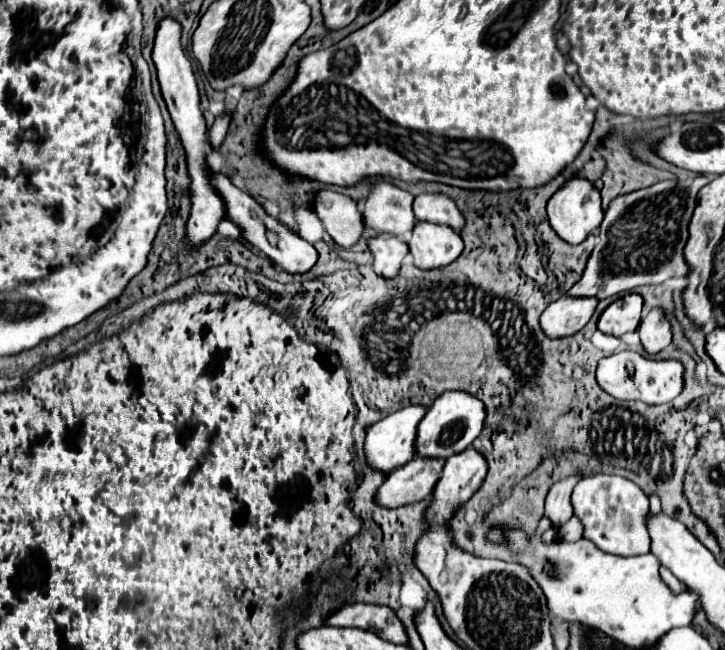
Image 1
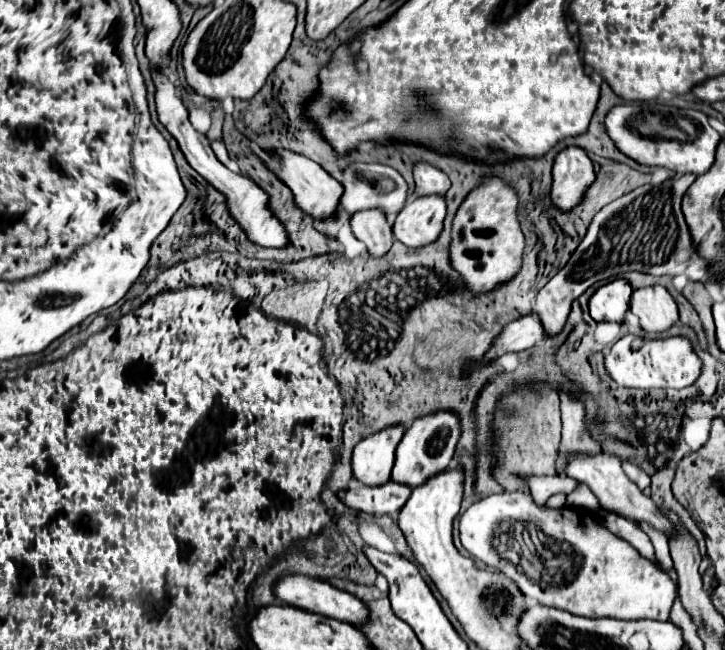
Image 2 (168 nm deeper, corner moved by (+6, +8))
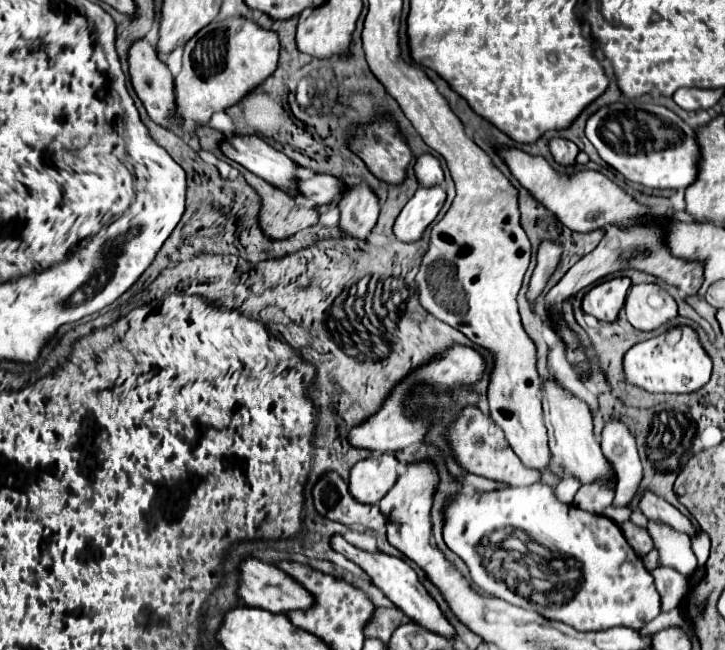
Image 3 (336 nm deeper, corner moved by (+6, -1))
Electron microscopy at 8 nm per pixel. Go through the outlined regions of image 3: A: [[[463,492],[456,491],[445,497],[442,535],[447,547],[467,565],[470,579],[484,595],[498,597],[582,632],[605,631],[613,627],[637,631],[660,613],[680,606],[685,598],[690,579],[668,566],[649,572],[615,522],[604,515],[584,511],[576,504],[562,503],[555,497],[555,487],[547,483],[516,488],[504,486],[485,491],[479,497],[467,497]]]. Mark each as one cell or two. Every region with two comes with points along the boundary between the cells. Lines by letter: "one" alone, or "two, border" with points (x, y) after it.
A: two, border (652, 572), (655, 588), (659, 596), (660, 612)

